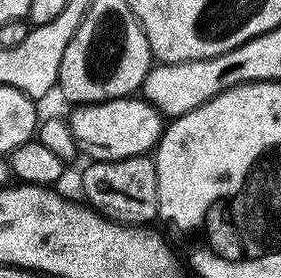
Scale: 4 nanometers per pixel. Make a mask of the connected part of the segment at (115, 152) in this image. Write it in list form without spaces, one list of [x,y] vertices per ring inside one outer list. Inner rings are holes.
[[[140,96],[119,98],[93,106],[78,106],[71,112],[70,125],[81,155],[93,163],[126,161],[151,155],[159,146],[166,129],[164,115]]]

